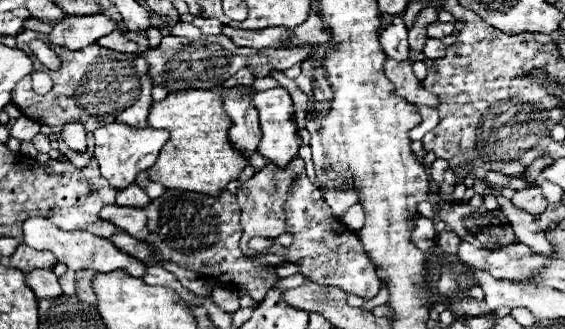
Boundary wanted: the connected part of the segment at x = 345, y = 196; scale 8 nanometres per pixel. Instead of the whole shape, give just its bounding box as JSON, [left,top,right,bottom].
[323,190,357,219]

